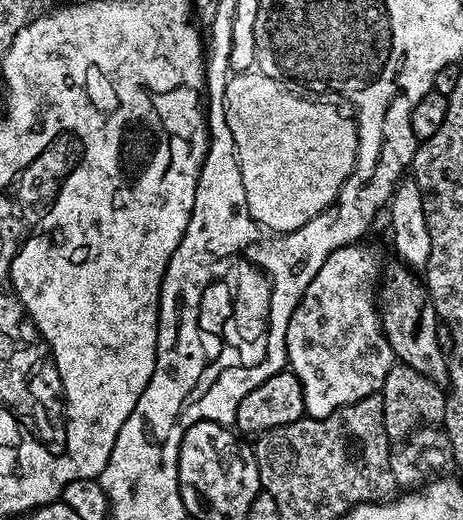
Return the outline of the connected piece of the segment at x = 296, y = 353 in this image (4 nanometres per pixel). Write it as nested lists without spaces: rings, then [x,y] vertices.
[[[347,244],[322,262],[322,270],[306,286],[306,294],[286,326],[287,367],[302,382],[304,411],[314,420],[326,418],[350,402],[377,395],[394,363],[378,311],[382,259],[366,245]]]

